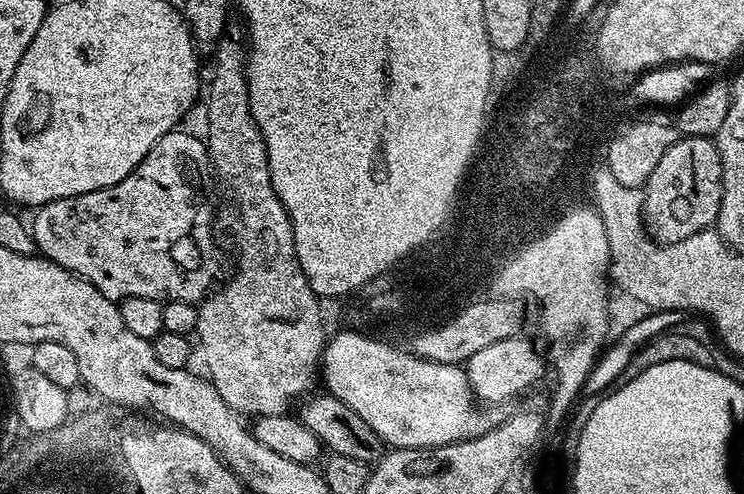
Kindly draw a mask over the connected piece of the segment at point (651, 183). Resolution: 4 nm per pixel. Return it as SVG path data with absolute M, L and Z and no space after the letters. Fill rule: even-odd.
M680 136L674 146L670 146L670 150L662 154L654 174L650 174L642 189L642 224L647 235L657 245L662 245L682 242L682 238L690 238L690 234L709 231L718 218L723 185L722 162L715 139L706 136Z

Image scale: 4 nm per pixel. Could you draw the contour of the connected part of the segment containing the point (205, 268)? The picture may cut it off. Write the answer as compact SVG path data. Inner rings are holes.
M173 130L166 133L150 150L150 154L146 154L146 158L142 158L140 165L130 174L126 174L126 178L122 178L122 182L118 182L109 188L99 188L86 194L78 194L70 198L58 198L54 202L44 204L42 207L35 209L33 216L36 217L30 220L30 231L33 238L36 239L37 249L42 253L44 259L52 260L58 266L70 270L75 276L88 280L103 296L117 302L125 300L128 296L154 298L161 302L181 300L187 304L196 304L203 301L213 291L214 285L217 283L217 281L215 282L216 275L220 272L220 260L216 257L216 244L212 241L212 228L208 225L208 219L213 219L214 212L212 208L211 210L203 208L200 204L196 204L192 208L184 202L188 202L192 198L192 176L188 173L188 168L207 169L210 159L208 156L208 145L201 137L199 140L198 137L191 136L188 132L180 131ZM190 217L192 217L192 224L184 224L184 221Z

